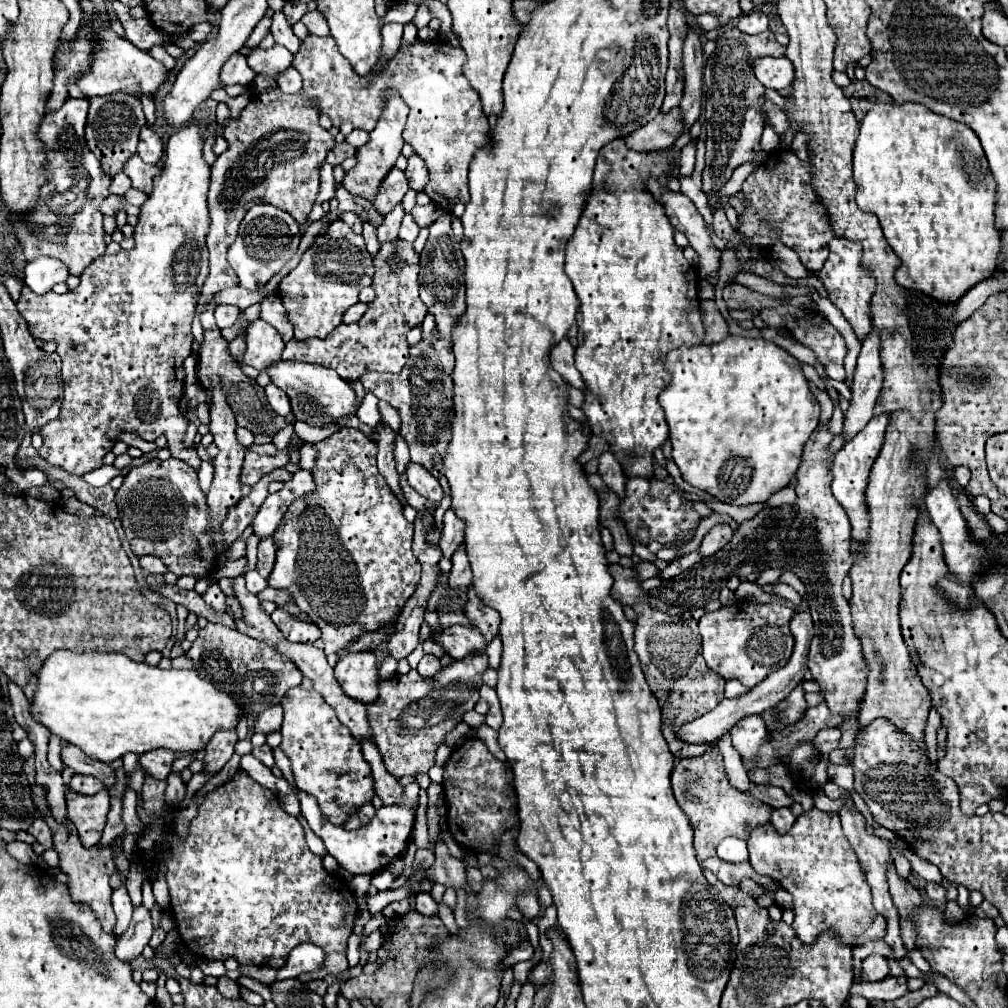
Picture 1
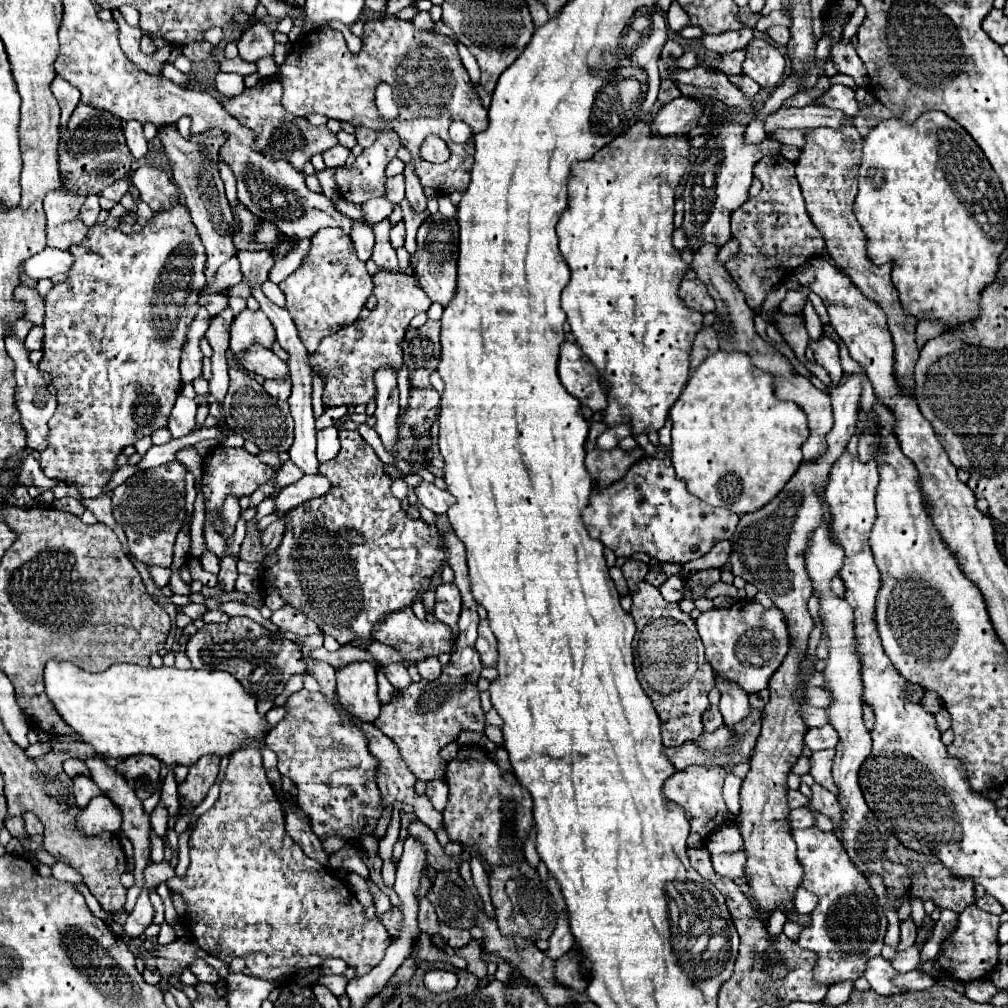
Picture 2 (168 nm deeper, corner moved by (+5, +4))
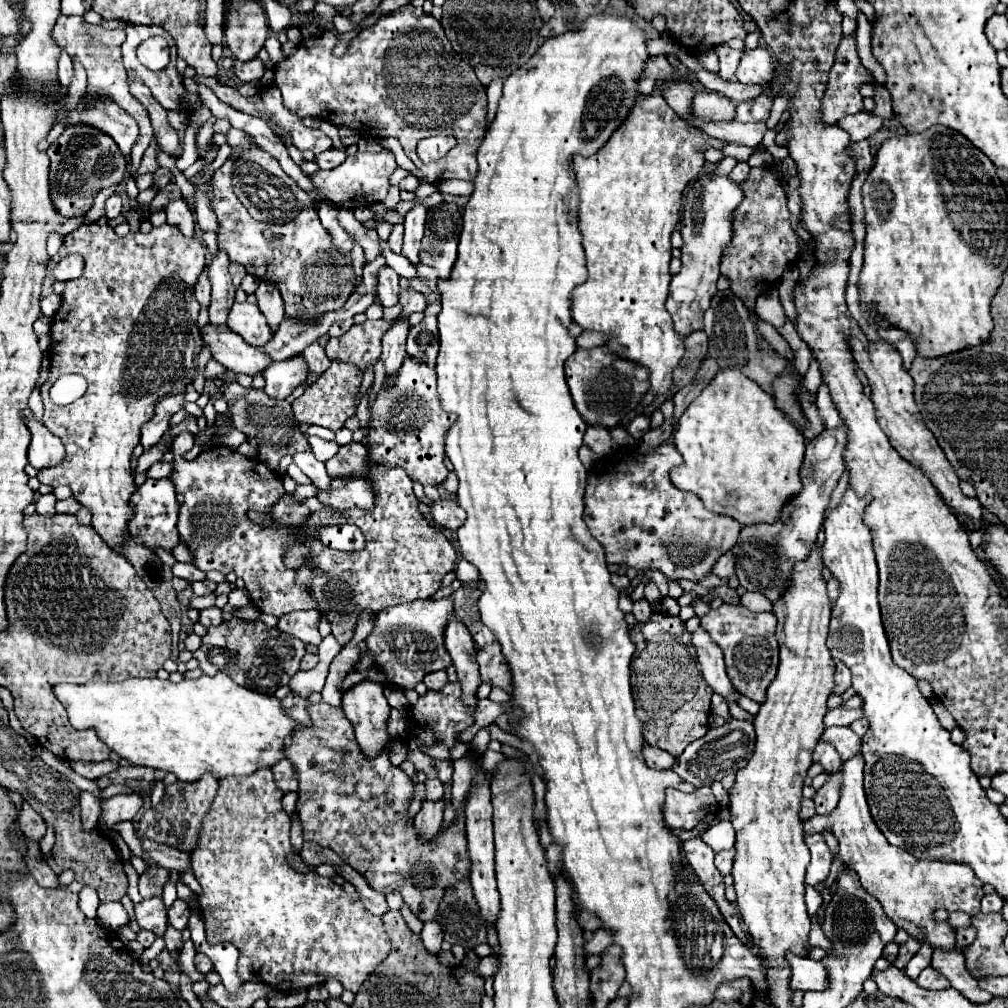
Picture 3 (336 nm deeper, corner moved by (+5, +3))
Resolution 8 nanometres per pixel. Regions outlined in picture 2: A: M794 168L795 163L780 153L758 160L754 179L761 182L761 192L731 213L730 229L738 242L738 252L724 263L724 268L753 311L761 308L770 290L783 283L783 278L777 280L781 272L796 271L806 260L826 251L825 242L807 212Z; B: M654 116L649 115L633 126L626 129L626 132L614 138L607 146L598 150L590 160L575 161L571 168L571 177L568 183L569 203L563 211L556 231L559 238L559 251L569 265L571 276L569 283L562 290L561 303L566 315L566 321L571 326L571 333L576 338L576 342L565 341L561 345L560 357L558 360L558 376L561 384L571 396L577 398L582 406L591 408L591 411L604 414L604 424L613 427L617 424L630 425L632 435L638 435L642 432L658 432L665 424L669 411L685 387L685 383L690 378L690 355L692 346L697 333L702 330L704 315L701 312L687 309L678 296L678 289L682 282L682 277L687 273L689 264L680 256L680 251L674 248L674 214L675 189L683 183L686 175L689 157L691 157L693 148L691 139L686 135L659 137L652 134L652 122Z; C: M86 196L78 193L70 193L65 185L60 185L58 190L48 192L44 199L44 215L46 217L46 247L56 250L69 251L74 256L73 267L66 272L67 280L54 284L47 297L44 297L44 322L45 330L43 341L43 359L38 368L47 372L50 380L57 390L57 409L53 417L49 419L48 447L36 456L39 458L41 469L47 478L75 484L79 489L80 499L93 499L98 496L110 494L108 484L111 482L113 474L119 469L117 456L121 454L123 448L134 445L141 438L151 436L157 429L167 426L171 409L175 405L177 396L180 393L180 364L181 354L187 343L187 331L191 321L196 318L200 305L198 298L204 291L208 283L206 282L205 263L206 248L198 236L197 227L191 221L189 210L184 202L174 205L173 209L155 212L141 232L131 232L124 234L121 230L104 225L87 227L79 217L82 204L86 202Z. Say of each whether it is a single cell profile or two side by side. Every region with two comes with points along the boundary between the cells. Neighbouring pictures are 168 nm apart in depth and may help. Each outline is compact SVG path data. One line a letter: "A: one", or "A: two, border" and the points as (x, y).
A: one
B: two, border (575, 343), (593, 364), (601, 377), (603, 388), (607, 394), (607, 402), (603, 413)
C: two, border (88, 227), (83, 241), (73, 243), (68, 250)

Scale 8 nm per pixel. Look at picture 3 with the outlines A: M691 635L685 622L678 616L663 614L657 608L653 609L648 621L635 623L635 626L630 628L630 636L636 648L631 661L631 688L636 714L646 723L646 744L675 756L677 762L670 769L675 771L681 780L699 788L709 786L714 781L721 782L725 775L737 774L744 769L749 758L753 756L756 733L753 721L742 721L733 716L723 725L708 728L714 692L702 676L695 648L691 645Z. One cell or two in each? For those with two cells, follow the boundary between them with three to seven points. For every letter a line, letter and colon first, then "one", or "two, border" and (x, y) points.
A: two, border (708, 728), (702, 736), (693, 740), (677, 758)

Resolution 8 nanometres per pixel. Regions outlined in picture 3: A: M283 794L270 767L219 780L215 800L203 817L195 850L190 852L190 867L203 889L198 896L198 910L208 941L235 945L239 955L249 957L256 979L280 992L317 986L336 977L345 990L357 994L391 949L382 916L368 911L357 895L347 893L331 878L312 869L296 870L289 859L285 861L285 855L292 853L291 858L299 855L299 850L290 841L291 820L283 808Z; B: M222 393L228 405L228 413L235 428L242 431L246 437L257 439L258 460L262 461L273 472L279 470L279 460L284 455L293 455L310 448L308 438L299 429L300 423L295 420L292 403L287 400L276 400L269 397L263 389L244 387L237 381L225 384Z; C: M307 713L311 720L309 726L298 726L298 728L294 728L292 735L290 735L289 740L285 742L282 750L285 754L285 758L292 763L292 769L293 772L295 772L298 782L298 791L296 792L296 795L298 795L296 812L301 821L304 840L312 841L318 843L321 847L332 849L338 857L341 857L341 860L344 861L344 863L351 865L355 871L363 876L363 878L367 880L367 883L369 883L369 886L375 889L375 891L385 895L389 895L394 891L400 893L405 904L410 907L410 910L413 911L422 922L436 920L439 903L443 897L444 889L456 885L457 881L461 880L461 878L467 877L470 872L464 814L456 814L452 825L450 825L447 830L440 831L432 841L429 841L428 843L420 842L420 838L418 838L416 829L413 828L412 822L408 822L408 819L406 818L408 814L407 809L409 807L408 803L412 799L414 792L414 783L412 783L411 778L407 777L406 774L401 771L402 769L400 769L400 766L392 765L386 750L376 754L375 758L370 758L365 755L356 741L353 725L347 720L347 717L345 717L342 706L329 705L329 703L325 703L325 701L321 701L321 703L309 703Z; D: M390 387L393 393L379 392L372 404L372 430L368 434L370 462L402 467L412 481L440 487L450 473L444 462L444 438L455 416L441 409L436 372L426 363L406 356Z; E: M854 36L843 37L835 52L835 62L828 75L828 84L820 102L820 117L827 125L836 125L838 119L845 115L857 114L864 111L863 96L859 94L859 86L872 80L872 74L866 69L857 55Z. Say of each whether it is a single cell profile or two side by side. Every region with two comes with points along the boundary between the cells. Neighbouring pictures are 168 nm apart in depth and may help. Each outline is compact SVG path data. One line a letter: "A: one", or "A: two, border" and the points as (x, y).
A: one
B: one
C: one
D: one
E: one

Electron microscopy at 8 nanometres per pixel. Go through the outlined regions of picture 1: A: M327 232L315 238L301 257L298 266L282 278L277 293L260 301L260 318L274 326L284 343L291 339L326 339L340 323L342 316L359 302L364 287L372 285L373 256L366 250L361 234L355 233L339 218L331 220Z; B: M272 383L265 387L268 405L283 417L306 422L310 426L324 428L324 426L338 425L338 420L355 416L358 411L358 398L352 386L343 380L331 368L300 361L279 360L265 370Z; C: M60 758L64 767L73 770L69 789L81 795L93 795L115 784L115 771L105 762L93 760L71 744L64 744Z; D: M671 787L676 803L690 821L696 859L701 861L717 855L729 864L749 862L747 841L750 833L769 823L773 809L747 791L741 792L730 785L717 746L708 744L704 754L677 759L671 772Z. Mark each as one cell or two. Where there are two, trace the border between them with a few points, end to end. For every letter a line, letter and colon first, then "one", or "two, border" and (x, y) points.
A: two, border (275, 294), (281, 299), (287, 320), (293, 328), (294, 338)
B: two, border (272, 383), (277, 385), (287, 396), (291, 415)
C: two, border (73, 773), (93, 775), (106, 788)
D: two, border (746, 841), (735, 836), (724, 837), (716, 846), (717, 854)

